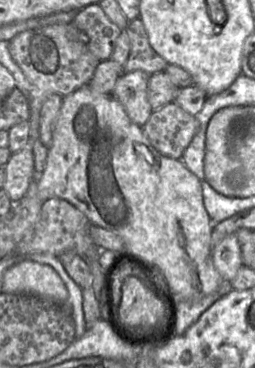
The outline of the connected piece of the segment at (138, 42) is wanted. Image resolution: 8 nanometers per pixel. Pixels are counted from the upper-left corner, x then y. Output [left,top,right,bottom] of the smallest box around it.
[123,18,168,75]

